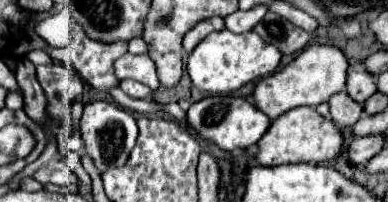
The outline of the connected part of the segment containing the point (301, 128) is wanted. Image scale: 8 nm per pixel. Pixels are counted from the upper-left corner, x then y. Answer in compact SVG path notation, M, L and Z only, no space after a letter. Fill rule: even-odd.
M294 107L272 121L266 135L258 141L256 161L264 167L284 165L284 163L322 163L338 157L342 151L342 133L330 121L318 115L312 107Z

